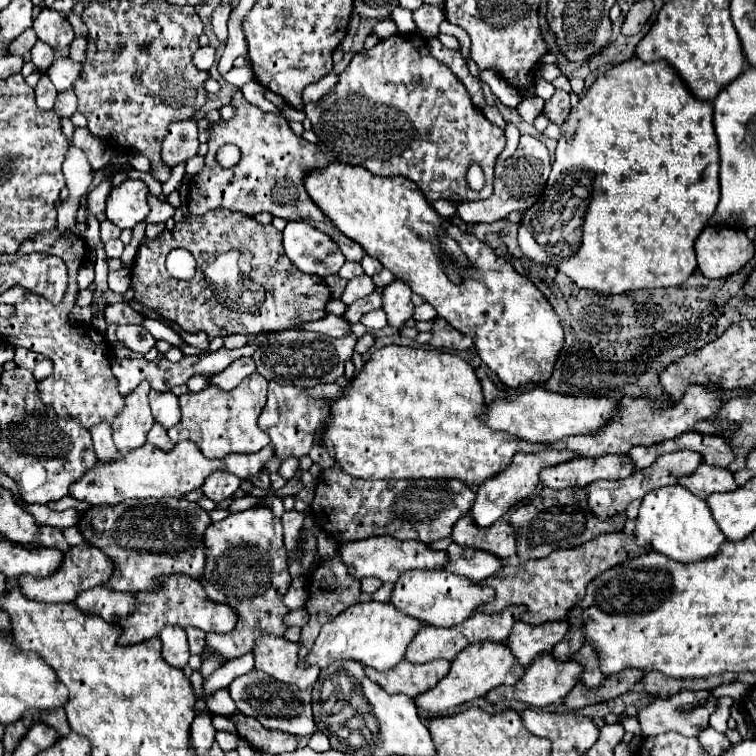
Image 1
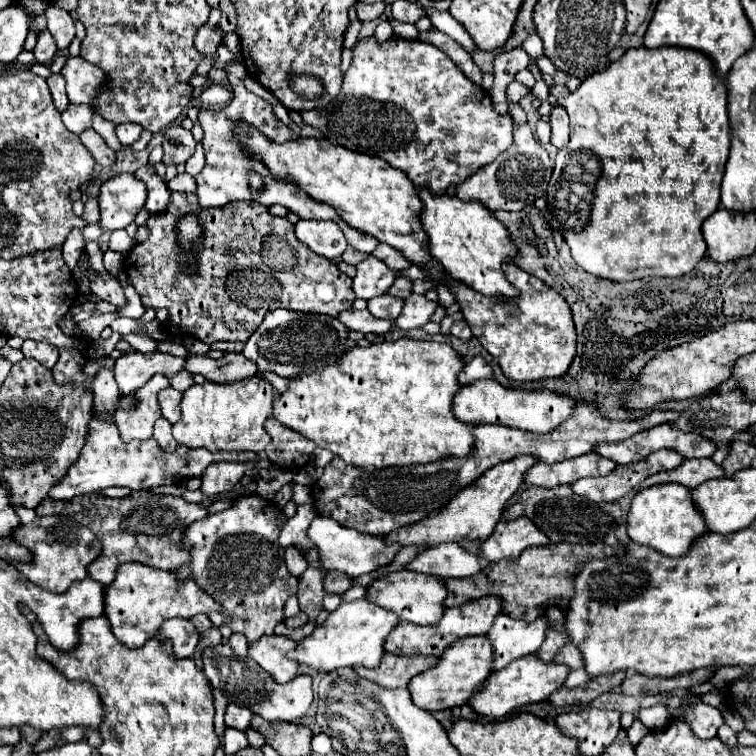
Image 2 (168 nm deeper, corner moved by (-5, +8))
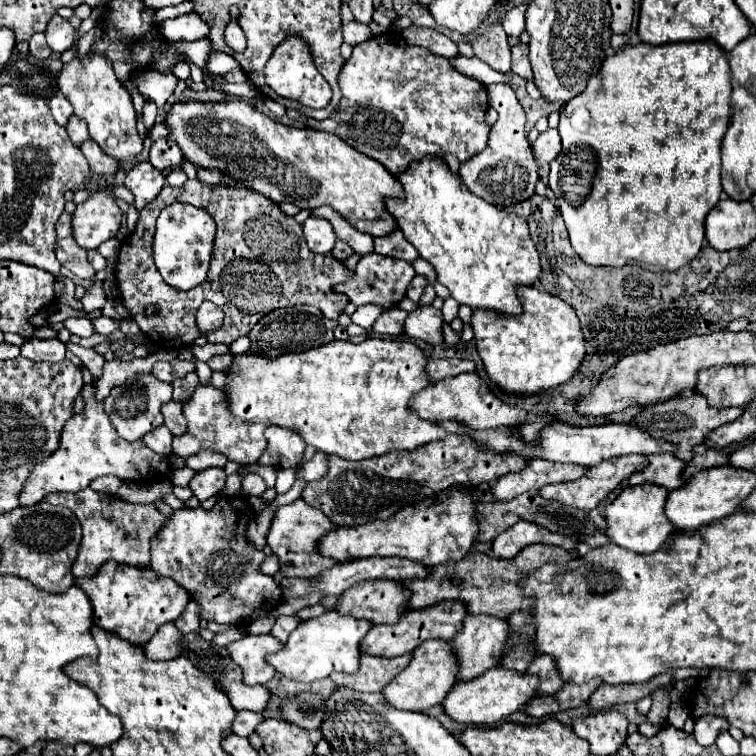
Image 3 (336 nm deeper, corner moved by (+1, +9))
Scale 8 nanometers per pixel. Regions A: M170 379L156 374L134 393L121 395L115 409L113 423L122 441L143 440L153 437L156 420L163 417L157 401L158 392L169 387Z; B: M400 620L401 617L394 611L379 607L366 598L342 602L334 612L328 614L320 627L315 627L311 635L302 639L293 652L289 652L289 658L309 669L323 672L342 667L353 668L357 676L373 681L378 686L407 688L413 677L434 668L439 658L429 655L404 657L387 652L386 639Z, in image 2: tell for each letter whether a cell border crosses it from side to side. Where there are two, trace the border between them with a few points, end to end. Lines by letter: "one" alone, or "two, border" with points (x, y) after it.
A: one
B: two, border (386, 651), (377, 666), (370, 668), (357, 665), (353, 668)

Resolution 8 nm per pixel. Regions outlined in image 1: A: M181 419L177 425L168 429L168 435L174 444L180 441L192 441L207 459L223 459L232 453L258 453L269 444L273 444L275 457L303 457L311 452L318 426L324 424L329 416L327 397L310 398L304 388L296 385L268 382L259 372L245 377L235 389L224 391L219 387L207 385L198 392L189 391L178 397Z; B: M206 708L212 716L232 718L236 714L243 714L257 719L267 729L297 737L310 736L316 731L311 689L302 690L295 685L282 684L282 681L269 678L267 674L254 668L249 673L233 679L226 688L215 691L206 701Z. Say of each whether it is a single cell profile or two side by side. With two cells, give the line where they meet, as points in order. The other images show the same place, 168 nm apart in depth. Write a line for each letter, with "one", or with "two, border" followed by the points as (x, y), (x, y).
A: two, border (268, 382), (265, 401), (256, 418), (256, 423), (266, 434), (270, 443)
B: two, border (226, 687), (229, 696), (240, 713)

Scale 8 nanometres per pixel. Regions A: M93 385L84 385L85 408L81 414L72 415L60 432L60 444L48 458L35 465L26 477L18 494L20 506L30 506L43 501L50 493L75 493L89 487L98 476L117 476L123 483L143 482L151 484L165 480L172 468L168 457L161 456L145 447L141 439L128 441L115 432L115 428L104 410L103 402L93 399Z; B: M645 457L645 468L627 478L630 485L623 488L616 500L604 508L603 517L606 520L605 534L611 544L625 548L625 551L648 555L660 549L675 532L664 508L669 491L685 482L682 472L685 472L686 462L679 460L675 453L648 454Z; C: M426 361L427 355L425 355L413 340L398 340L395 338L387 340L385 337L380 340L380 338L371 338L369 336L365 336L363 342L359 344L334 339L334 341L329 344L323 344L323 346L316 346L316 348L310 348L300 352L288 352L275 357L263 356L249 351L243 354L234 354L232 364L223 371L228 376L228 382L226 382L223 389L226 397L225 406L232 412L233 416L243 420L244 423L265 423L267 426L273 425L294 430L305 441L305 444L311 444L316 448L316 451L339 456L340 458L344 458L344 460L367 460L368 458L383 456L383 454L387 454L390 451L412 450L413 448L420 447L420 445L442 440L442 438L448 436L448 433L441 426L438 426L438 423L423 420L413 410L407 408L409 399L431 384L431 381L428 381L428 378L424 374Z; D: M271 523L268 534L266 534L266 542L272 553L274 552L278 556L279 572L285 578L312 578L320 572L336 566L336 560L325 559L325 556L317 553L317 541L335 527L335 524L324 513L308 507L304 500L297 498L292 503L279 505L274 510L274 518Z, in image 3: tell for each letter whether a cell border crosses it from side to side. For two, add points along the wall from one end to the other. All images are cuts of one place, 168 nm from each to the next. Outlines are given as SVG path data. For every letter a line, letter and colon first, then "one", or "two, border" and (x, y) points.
A: one
B: two, border (630, 485), (645, 482), (657, 483), (668, 491)
C: one
D: one

